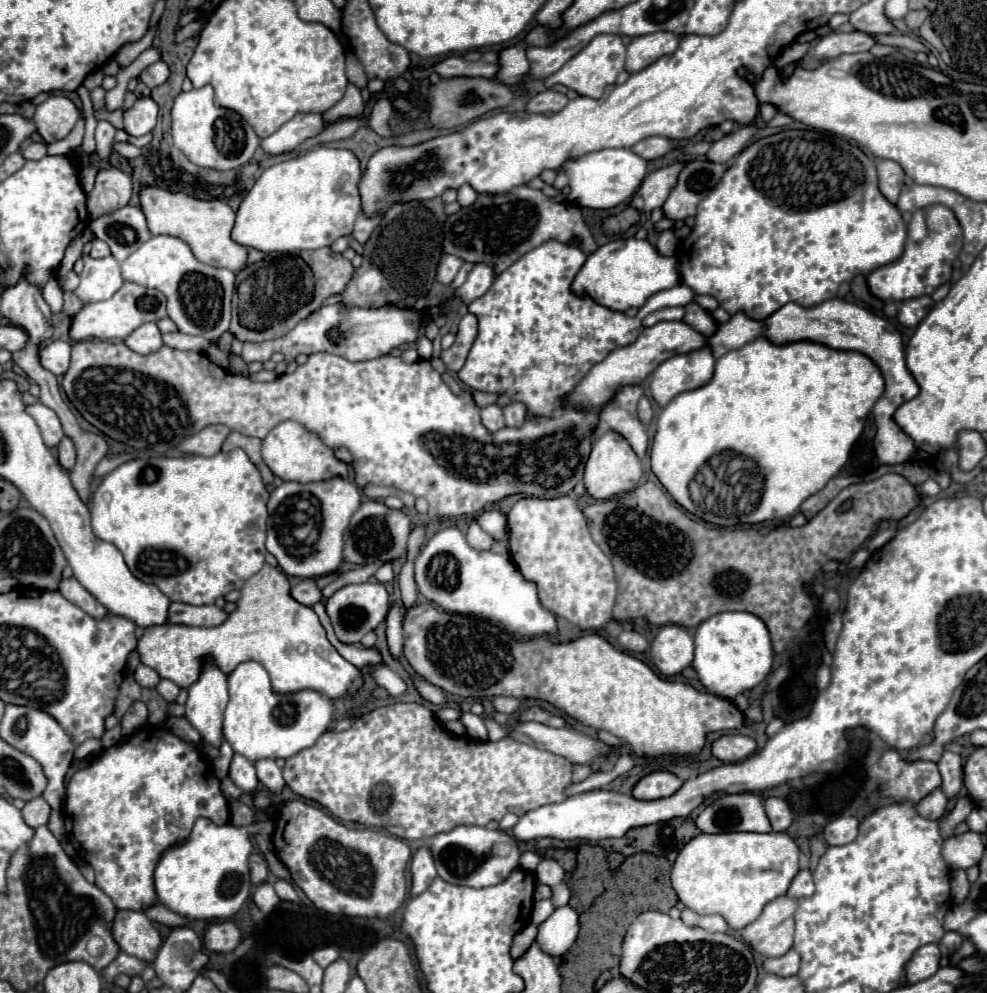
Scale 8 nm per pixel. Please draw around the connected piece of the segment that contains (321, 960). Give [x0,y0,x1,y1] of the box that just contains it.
[312,946,338,968]

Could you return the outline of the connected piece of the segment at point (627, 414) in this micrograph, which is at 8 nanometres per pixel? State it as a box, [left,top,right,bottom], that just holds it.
[596,386,648,458]

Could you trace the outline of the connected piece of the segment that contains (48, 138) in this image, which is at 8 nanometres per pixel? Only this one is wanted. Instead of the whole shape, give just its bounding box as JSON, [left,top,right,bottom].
[34,96,80,144]

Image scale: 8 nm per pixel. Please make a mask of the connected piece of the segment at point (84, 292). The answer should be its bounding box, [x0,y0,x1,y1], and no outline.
[74,258,122,304]

